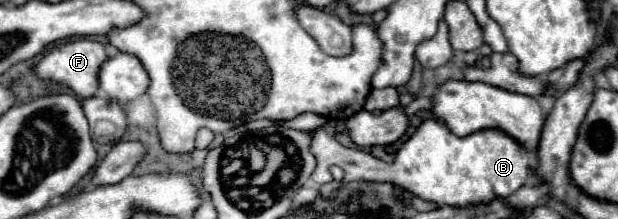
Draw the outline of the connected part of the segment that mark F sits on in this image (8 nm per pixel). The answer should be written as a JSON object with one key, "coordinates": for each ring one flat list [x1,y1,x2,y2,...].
{"coordinates":[[81,38,81,40,71,40,71,42,57,44,35,66,35,72,41,78,47,78,47,80,53,80,53,82,59,82,59,84,67,84,81,98,89,98,89,96,95,96,95,92,99,90,99,70,107,60,109,60,109,54,107,54,105,44]]}

